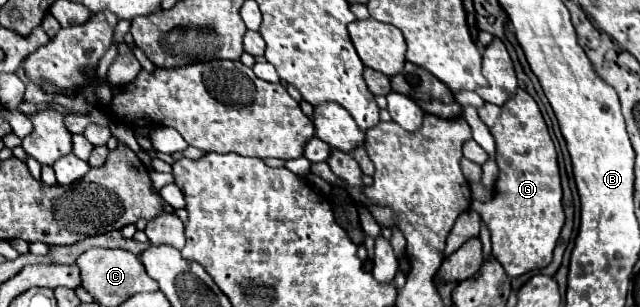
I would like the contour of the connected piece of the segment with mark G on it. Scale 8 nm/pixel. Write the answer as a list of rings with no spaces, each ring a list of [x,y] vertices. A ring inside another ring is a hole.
[[[519,88],[503,106],[485,104],[479,118],[489,126],[497,144],[499,178],[491,202],[479,210],[487,222],[493,240],[493,254],[503,264],[507,276],[515,278],[531,270],[543,270],[551,264],[557,240],[565,226],[563,188],[557,162],[557,150],[537,102]]]

